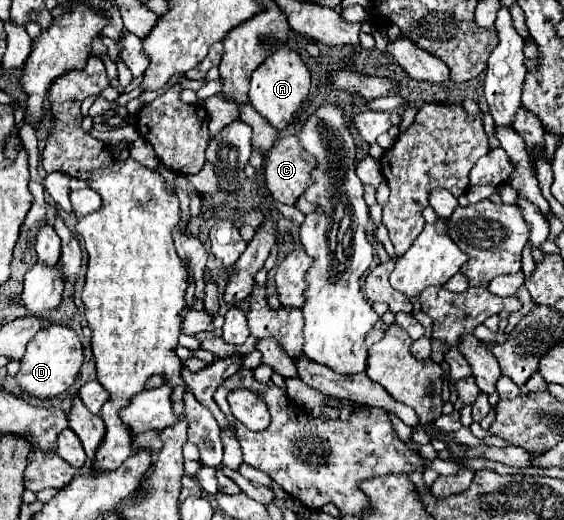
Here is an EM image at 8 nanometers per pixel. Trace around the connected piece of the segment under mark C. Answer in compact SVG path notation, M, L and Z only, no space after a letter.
M297 136L279 138L265 158L265 184L273 198L283 204L295 204L303 188L311 184L311 168L315 168L315 160L299 148Z

